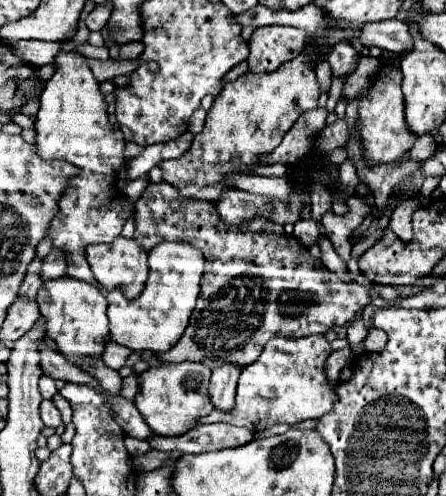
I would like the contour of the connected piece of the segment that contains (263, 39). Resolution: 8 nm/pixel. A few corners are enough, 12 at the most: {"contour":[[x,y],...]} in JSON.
{"contour":[[257,28],[247,58],[255,74],[277,70],[303,52],[307,32]]}

